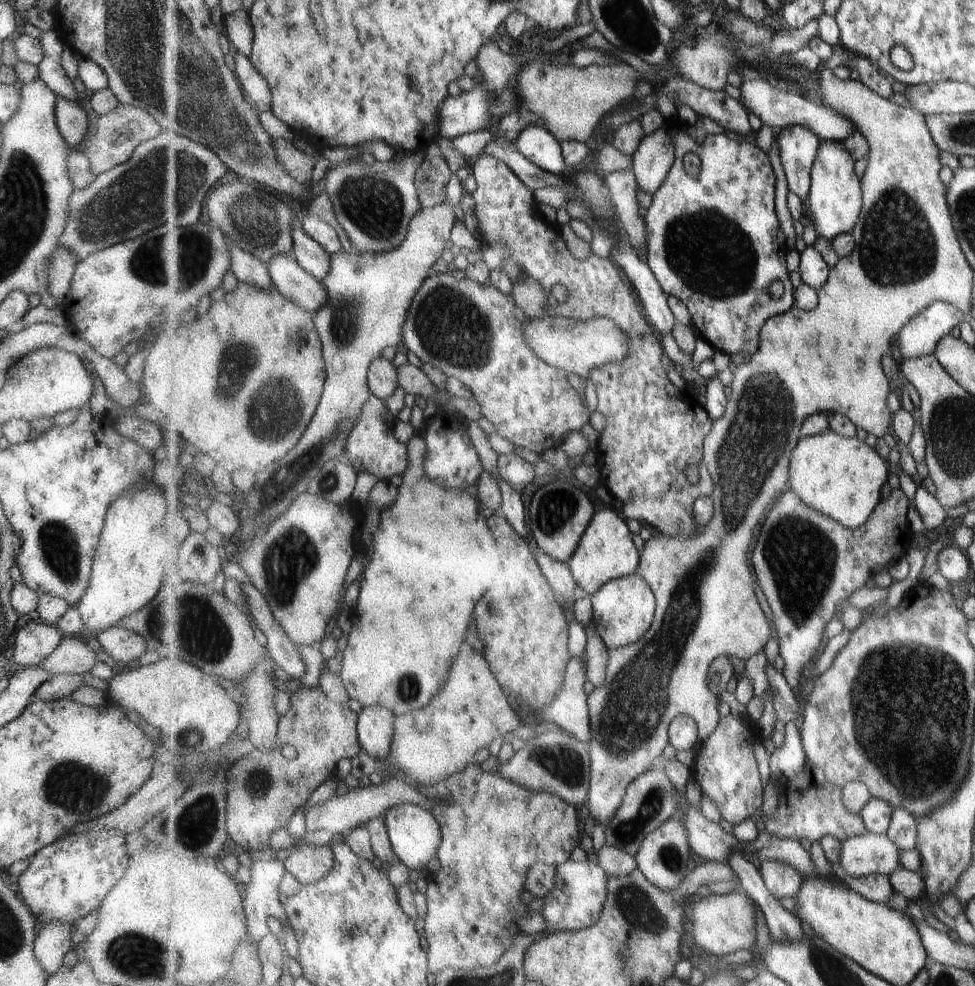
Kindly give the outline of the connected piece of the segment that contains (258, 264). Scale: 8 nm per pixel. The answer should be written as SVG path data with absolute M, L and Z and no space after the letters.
M231 245L233 254L233 274L239 282L251 284L261 290L275 287L268 266L249 252Z

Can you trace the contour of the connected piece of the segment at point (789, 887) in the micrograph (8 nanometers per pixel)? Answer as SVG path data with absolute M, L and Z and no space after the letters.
M769 860L759 864L765 885L777 898L795 898L803 888L804 877L781 860Z

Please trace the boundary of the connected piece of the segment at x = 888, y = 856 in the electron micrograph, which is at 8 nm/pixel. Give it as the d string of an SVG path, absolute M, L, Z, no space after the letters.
M868 832L842 843L838 863L851 877L881 874L889 877L900 868L899 850L888 836Z

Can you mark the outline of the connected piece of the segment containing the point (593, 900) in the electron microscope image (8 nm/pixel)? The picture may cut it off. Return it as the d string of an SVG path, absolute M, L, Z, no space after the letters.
M570 859L565 864L555 866L555 886L543 900L542 914L548 925L546 933L577 932L593 927L604 912L605 900L608 899L609 877L597 863L584 861L575 862Z

